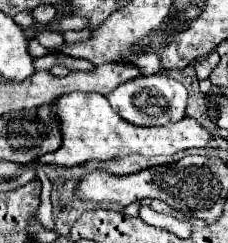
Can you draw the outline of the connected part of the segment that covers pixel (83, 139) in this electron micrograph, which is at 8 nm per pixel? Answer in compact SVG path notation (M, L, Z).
M70 93L62 99L54 99L52 113L56 113L62 131L62 147L54 153L46 153L38 163L54 165L78 165L86 161L106 161L112 157L124 157L130 153L142 155L174 155L192 147L206 147L212 135L202 129L194 119L180 119L178 123L168 123L166 127L138 127L120 119L110 107L108 99L98 93Z

